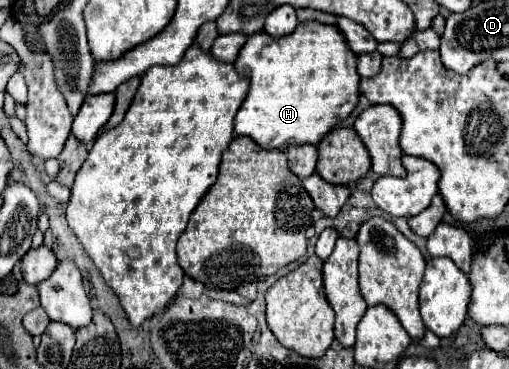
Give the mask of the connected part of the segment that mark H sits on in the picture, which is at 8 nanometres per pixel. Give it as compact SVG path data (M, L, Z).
M302 21L296 31L284 37L270 37L264 31L248 35L234 63L242 79L248 77L248 95L234 119L234 133L254 139L264 149L282 149L282 145L312 143L318 145L338 121L346 119L358 103L360 75L356 71L356 55L350 51L344 35L334 27L318 21Z

